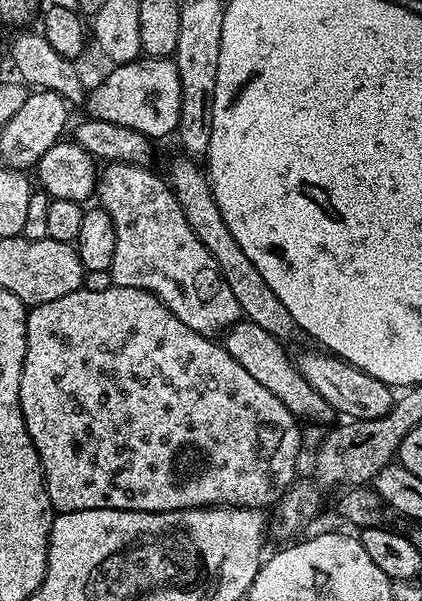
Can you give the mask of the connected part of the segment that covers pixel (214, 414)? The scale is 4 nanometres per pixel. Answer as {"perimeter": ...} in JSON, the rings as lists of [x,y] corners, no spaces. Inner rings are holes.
{"perimeter":[[[112,284],[106,291],[88,291],[83,287],[70,295],[62,295],[62,299],[54,299],[54,303],[42,303],[28,309],[26,319],[26,359],[22,363],[22,379],[18,383],[18,399],[22,407],[22,419],[26,423],[26,431],[34,443],[34,447],[40,456],[40,466],[44,468],[44,486],[48,492],[48,498],[56,513],[69,513],[70,511],[90,511],[91,509],[125,509],[126,511],[142,511],[143,513],[165,513],[166,511],[178,511],[179,509],[202,509],[209,505],[237,505],[238,507],[250,507],[251,509],[267,510],[277,504],[278,498],[289,485],[297,480],[296,460],[300,457],[300,429],[298,419],[285,407],[258,379],[253,379],[242,368],[242,363],[234,363],[234,359],[224,350],[223,344],[216,345],[211,336],[194,331],[182,323],[171,311],[164,306],[152,293],[145,289],[134,287],[122,287]]]}

